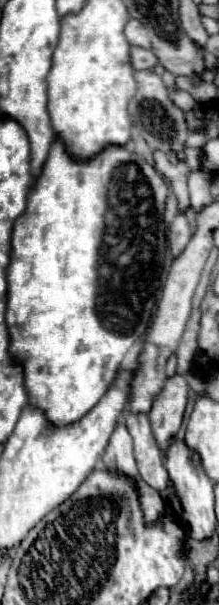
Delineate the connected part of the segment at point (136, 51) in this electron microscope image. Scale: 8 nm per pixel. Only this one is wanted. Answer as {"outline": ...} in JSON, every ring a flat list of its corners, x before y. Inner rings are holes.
{"outline":[[132,47,130,55,132,55,132,67,134,69,154,69,154,65,158,63,158,57,150,49]]}

